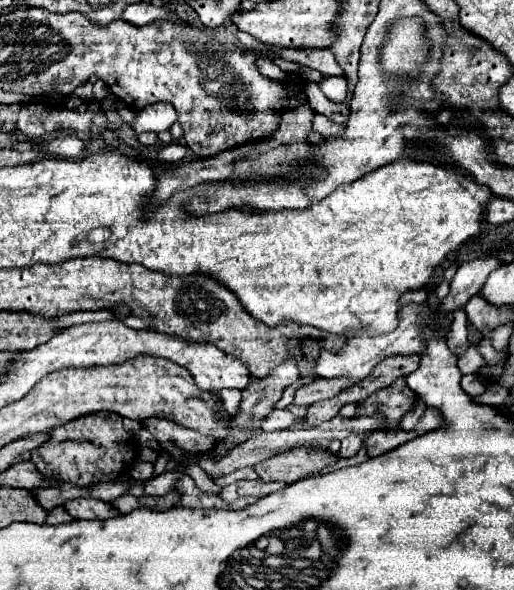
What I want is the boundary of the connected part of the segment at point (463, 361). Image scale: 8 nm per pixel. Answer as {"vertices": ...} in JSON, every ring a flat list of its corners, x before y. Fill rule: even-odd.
{"vertices":[[469,347,467,351,465,351,465,355,463,357,459,357,459,369,461,369,461,373,475,373,475,371,479,371,479,367,483,367,483,361,481,361,483,357,477,353,477,349,475,347]]}

